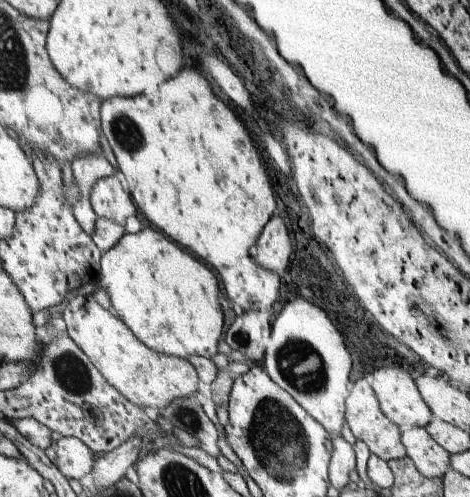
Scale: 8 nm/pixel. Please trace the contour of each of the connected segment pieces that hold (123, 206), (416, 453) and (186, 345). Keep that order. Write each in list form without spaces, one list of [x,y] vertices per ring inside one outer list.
[[[115,175],[104,176],[96,182],[90,194],[90,204],[97,216],[126,225],[126,220],[136,216],[138,209],[129,192],[126,192]]]
[[[414,427],[402,435],[406,454],[414,462],[418,472],[428,479],[442,478],[449,469],[449,457],[424,427]]]
[[[155,227],[128,233],[116,246],[101,254],[98,288],[110,298],[112,311],[148,348],[160,354],[190,358],[212,358],[218,353],[224,316],[218,302],[218,280],[214,272],[182,250]]]

